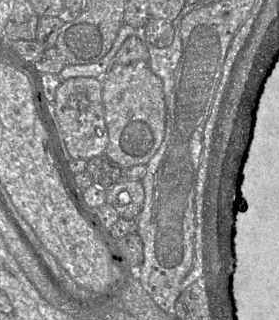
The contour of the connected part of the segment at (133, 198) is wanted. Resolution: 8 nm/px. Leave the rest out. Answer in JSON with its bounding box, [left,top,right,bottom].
[106,178,145,220]

